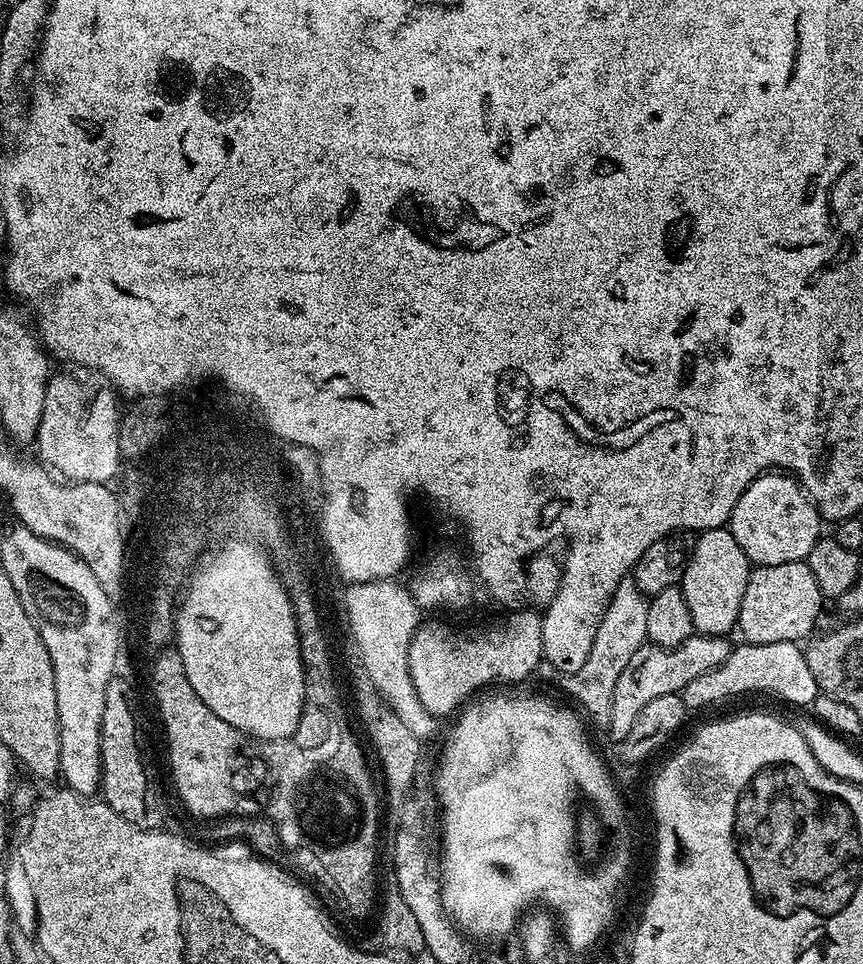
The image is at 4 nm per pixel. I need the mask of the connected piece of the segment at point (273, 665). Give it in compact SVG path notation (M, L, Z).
M228 540L227 543L219 545L217 551L209 560L204 560L200 564L200 569L196 573L191 573L186 587L182 592L182 599L175 609L175 637L174 644L182 658L182 666L186 666L186 678L190 686L194 686L194 694L210 706L222 722L230 722L238 730L248 733L249 736L265 742L279 742L287 740L296 732L296 727L300 721L300 715L304 713L304 663L300 653L300 636L296 625L296 615L292 609L292 603L288 597L287 590L283 586L277 572L273 568L272 561L262 548L250 542L234 542Z

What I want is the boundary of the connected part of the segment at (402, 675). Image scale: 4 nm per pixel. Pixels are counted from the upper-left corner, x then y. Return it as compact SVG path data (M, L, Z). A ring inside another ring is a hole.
M395 579L371 580L365 584L348 584L344 592L344 604L348 607L348 628L352 631L352 640L360 651L360 660L364 663L363 675L380 692L387 702L402 718L410 734L427 738L432 732L434 717L418 702L414 682L410 678L408 665L408 647L412 635L421 623L422 609L412 597L411 591L404 588Z

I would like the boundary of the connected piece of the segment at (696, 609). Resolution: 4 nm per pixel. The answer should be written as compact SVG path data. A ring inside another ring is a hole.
M727 527L706 528L695 537L692 555L688 557L678 587L684 593L693 629L699 635L727 637L728 631L739 625L742 594L746 594L746 582L751 573L752 568L746 554L742 554L742 546L734 542L734 534Z

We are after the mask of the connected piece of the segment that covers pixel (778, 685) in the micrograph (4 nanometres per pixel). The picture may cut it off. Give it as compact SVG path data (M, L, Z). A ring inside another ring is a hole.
M795 640L790 642L766 642L765 644L740 645L729 651L726 662L717 668L711 668L706 674L698 674L682 693L684 705L690 710L708 708L719 700L728 700L731 696L740 696L743 692L769 692L788 704L810 706L818 695L816 679L808 665L805 649Z

